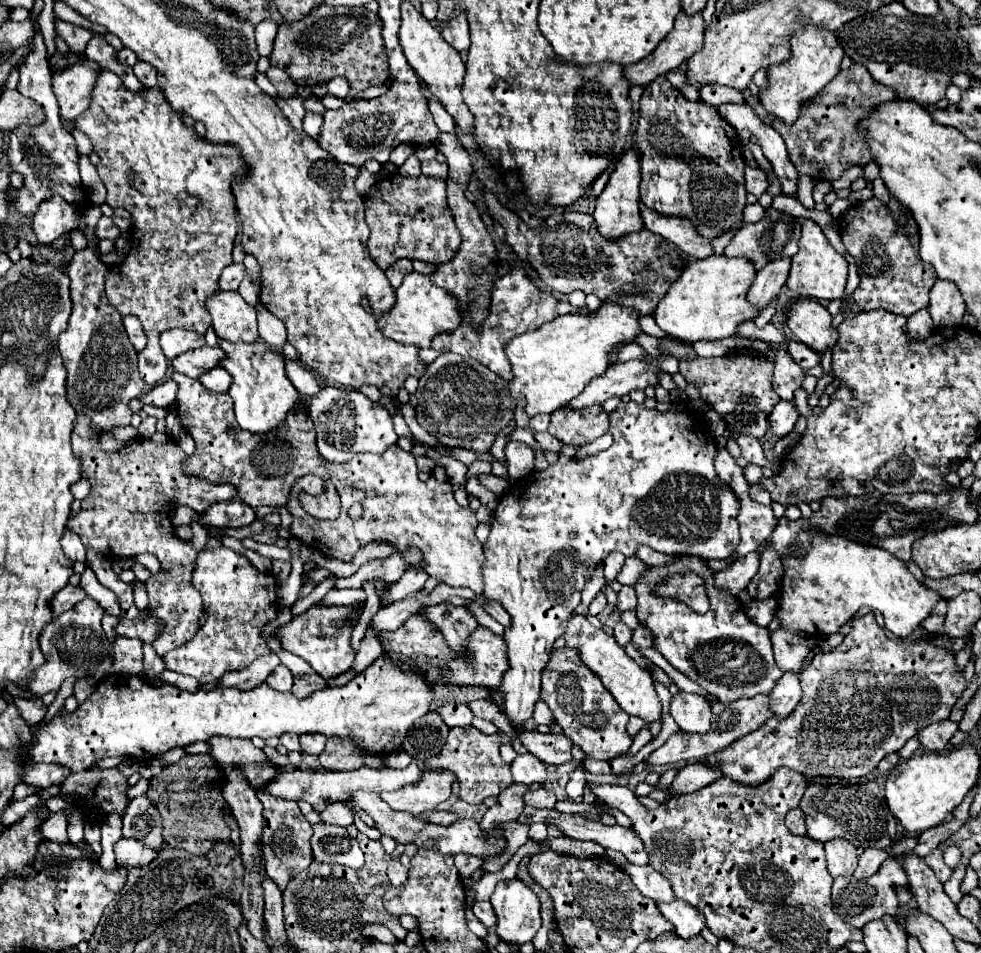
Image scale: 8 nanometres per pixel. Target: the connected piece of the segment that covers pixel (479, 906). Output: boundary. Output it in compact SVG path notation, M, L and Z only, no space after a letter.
M474 902L472 910L474 910L474 916L476 916L486 928L492 928L492 926L496 924L496 914L492 912L492 904L490 904L490 902Z

